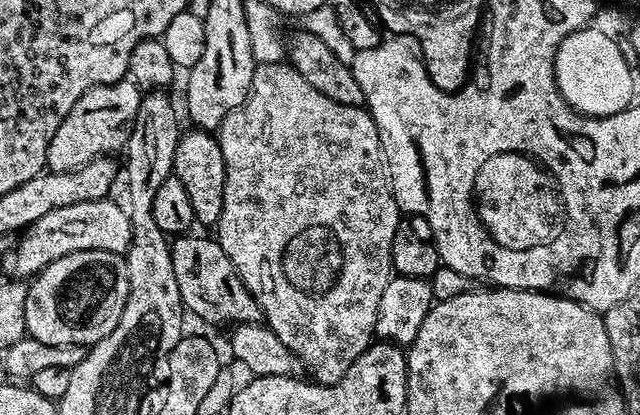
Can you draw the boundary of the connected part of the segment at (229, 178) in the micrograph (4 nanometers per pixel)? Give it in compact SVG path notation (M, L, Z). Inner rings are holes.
M259 62L254 69L252 77L252 85L250 86L250 96L246 98L245 103L241 103L232 113L228 113L228 117L224 117L224 121L216 132L216 138L220 145L220 153L224 153L224 165L226 166L226 184L224 185L224 209L220 209L220 217L216 224L216 241L224 249L224 253L228 253L228 261L232 261L232 265L236 269L236 273L244 281L244 285L254 294L254 300L258 302L258 307L262 310L262 319L265 326L272 329L272 333L276 333L276 337L280 337L280 341L284 341L284 345L288 345L288 349L292 349L292 353L302 362L303 368L317 382L324 384L332 384L340 381L340 377L344 377L344 373L348 369L348 365L352 365L352 361L356 361L356 357L360 357L360 353L364 353L370 347L372 340L375 338L376 332L376 313L380 309L380 296L384 294L384 289L388 285L388 281L392 277L392 268L390 266L390 254L392 253L392 237L396 237L396 229L400 222L400 212L398 203L394 199L394 192L388 186L387 176L384 174L384 167L380 160L383 158L382 143L378 139L378 130L374 124L374 118L365 106L353 107L352 105L340 105L340 101L331 101L330 98L324 97L324 93L312 89L312 85L308 85L308 81L304 81L304 77L300 77L300 73L295 67L290 66L289 62L267 63Z

